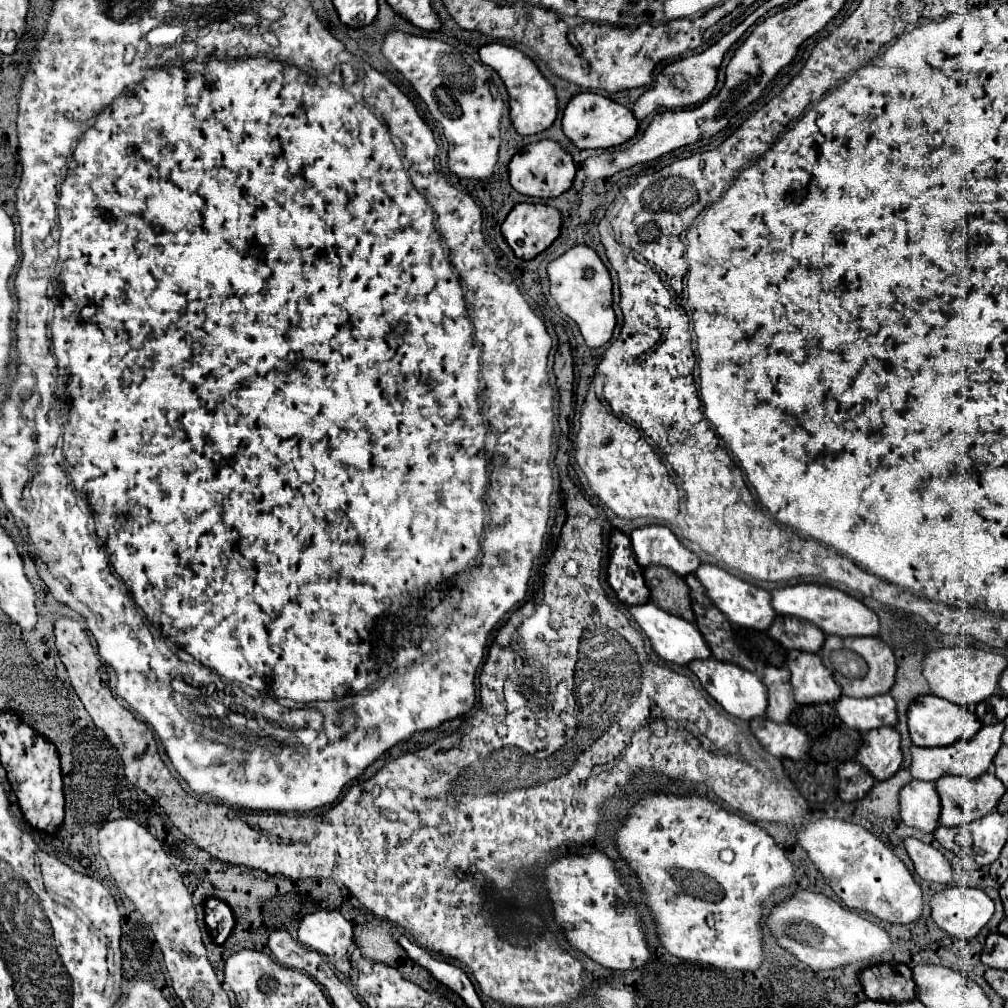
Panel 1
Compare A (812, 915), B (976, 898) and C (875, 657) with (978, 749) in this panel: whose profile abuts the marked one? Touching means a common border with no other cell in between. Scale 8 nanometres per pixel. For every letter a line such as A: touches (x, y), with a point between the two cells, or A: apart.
A: apart
B: apart
C: apart

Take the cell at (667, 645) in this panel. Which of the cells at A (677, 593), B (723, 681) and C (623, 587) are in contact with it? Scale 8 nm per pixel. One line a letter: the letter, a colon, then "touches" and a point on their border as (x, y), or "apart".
A: touches (669, 612)
B: touches (698, 659)
C: touches (639, 603)

